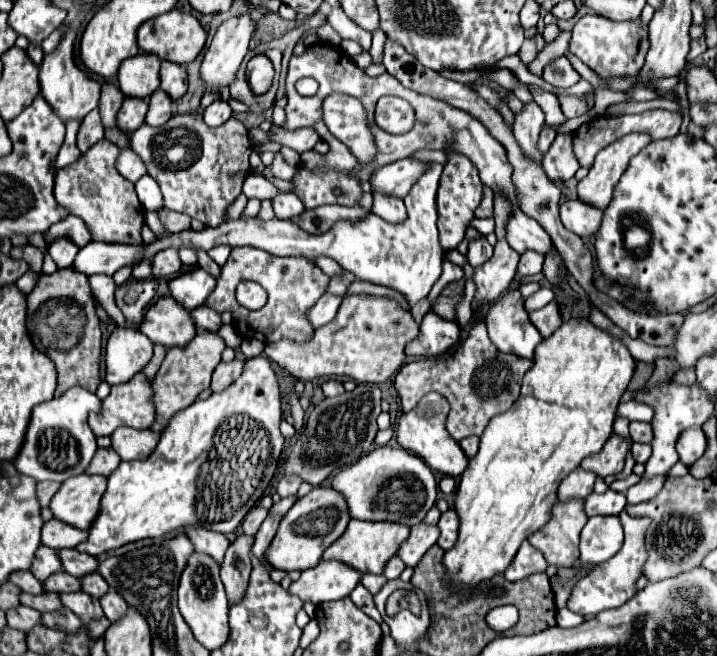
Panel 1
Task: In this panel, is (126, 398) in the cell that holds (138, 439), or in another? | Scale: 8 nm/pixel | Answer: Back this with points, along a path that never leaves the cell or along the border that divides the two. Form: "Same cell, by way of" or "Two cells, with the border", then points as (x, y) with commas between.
Two cells, with the border (111, 437), (111, 434), (113, 434), (113, 432), (117, 428), (123, 426), (135, 430), (149, 429)

